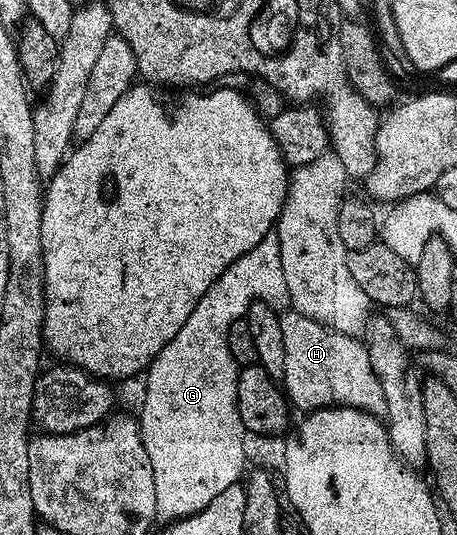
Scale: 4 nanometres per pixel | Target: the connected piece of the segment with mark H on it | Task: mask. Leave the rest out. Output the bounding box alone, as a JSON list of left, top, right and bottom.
[281,310,385,418]

